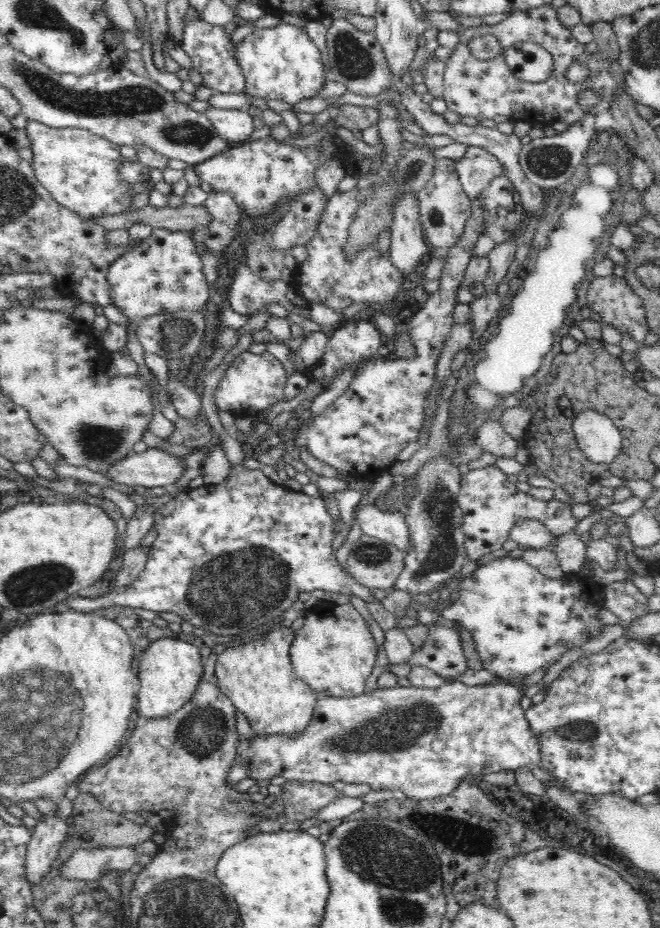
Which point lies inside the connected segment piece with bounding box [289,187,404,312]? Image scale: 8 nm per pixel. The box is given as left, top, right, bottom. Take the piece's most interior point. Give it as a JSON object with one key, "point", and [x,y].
{"point":[327,275]}

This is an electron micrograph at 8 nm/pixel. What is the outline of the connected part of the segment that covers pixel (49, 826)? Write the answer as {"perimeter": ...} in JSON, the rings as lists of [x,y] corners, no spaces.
{"perimeter":[[[62,797],[58,802],[56,816],[43,816],[32,830],[32,838],[27,849],[27,880],[31,888],[38,886],[50,867],[56,862],[62,844],[67,840],[68,818],[72,817],[73,800]]]}

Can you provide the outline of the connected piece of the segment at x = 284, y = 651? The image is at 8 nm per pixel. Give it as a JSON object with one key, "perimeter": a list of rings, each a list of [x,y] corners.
{"perimeter":[[[285,624],[262,639],[239,645],[238,648],[228,648],[218,655],[215,662],[216,685],[243,714],[242,720],[250,723],[254,733],[293,737],[312,724],[319,696],[294,672],[290,658],[294,636],[295,631]]]}

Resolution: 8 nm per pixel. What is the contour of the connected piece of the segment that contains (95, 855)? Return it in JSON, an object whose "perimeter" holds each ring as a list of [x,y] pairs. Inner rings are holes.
{"perimeter":[[[135,846],[120,848],[79,849],[62,866],[61,874],[67,880],[92,882],[106,872],[129,870],[136,865],[140,852]]]}

